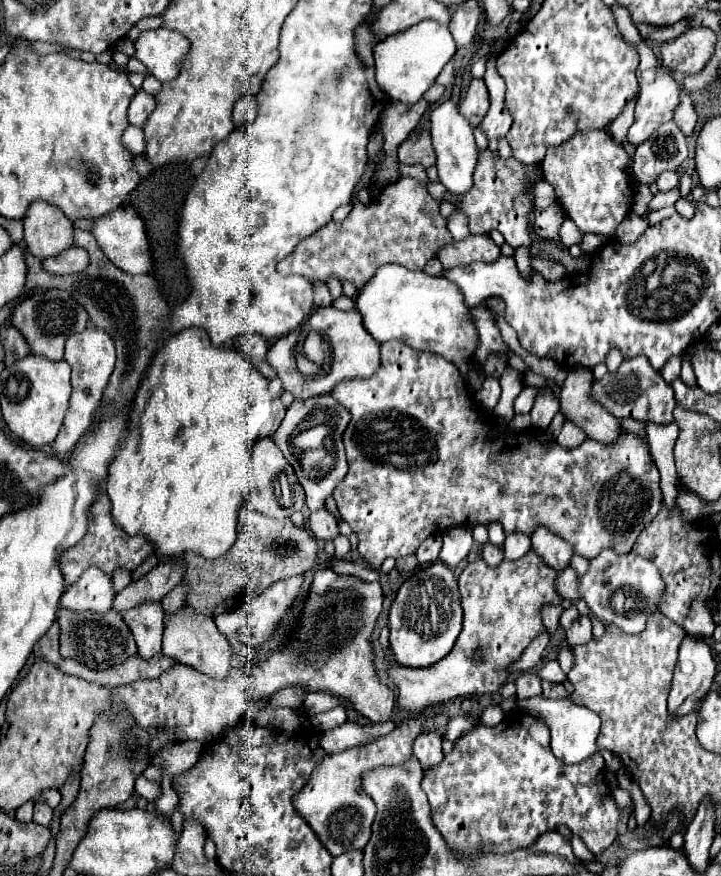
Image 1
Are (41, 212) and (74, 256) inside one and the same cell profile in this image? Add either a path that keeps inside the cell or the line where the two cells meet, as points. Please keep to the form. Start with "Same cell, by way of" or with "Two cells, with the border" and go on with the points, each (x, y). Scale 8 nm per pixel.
Two cells, with the border (41, 260), (59, 255), (59, 253), (63, 253), (69, 247), (75, 246)

